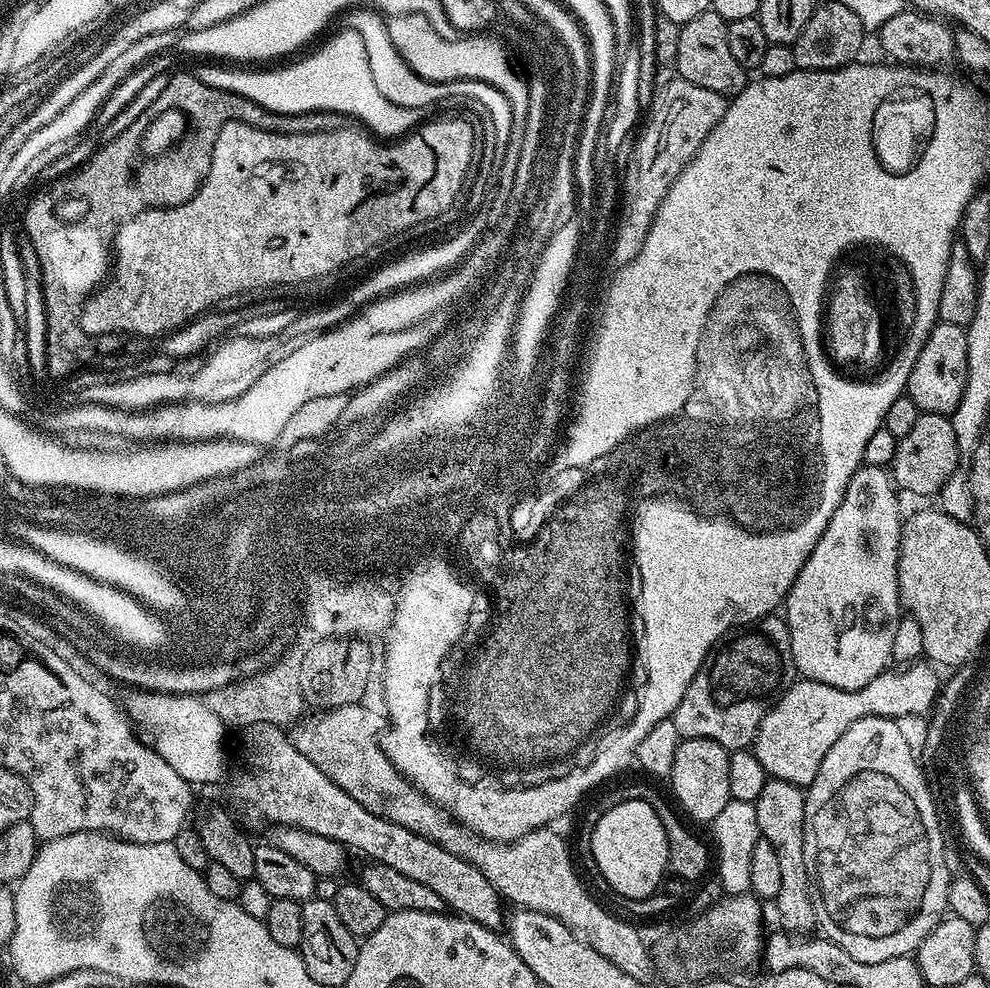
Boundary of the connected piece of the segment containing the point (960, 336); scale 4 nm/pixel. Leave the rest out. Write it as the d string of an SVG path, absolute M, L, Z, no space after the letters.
M937 322L932 327L932 333L926 338L914 362L914 370L910 370L910 382L906 389L906 395L913 400L920 412L933 412L951 417L958 402L962 402L968 373L967 345L968 334L962 326Z

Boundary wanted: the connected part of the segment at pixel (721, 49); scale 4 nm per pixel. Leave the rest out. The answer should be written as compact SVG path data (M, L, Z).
M711 10L680 25L676 75L686 82L694 82L694 86L702 86L705 90L714 90L714 94L731 98L749 84L750 76L745 68L738 66L737 60L731 54L730 45L726 42L727 25L728 21Z

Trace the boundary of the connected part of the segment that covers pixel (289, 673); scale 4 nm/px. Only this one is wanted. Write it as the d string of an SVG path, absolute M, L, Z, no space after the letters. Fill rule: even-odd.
M292 662L285 668L280 667L272 666L251 679L224 685L220 689L214 689L213 692L207 693L206 699L210 710L229 729L237 728L237 730L249 728L250 725L258 722L288 726L299 721L306 712L302 686L300 685L300 665Z

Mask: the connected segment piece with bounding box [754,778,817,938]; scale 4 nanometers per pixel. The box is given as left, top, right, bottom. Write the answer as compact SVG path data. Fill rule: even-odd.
M768 779L766 786L762 790L762 794L758 794L754 805L757 812L757 826L759 835L766 842L770 842L770 846L774 846L774 851L778 857L780 876L782 878L782 887L778 890L774 907L776 907L776 916L780 919L779 927L783 931L801 938L807 937L811 928L817 927L816 911L814 910L814 902L812 901L812 889L808 882L806 874L806 850L804 849L804 797L805 789L800 788L796 784L790 782L782 782L781 780Z

